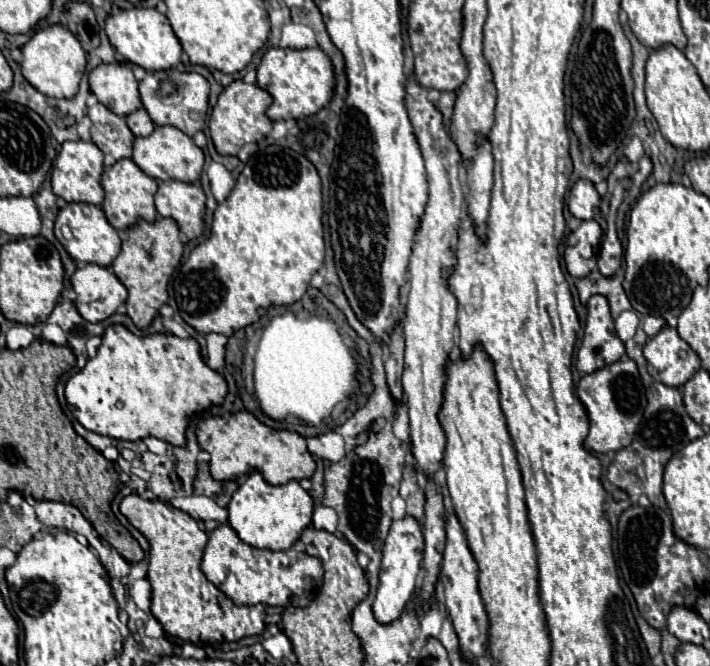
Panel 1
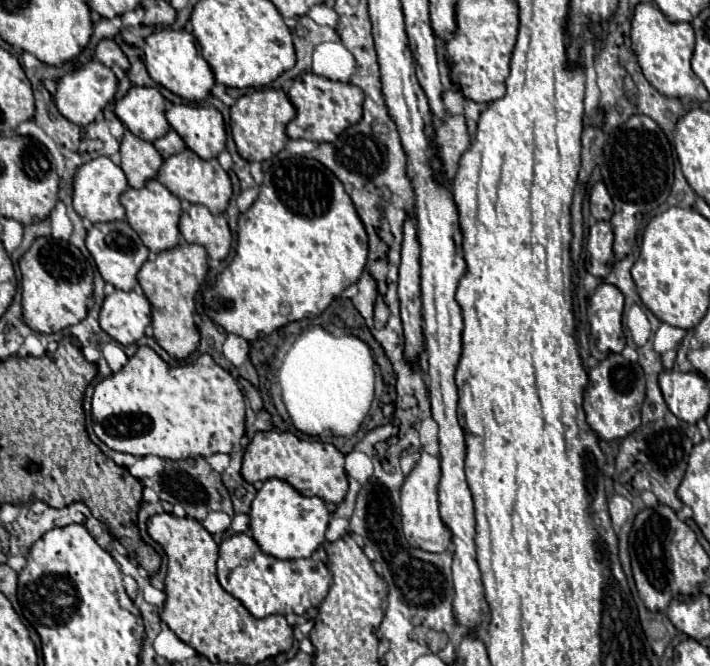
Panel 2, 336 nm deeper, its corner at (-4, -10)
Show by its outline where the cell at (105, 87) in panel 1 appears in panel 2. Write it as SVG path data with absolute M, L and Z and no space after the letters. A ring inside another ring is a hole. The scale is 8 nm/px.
M132 87L114 107L120 121L140 139L156 141L170 129L164 97L152 87Z

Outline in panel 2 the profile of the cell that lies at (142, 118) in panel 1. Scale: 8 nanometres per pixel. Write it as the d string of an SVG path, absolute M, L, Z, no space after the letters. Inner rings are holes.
M170 129L166 137L154 141L154 147L156 147L156 149L160 151L160 155L166 159L166 157L170 157L170 155L176 155L176 153L184 151L184 149L186 149L186 143L182 141L182 137L180 137L174 129Z

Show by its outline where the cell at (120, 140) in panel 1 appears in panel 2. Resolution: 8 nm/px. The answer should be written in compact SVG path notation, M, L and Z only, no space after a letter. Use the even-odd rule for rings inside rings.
M130 131L124 133L124 141L120 145L120 157L122 157L120 167L126 173L128 185L134 189L144 187L148 179L156 179L158 169L164 163L164 157L156 151L152 143L142 141Z

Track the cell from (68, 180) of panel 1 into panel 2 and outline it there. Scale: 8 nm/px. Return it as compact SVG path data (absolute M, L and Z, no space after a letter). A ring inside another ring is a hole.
M108 157L92 159L90 163L82 165L74 177L74 209L80 217L92 223L106 223L106 221L122 221L124 207L120 205L120 195L128 189L126 175L122 167L114 165Z

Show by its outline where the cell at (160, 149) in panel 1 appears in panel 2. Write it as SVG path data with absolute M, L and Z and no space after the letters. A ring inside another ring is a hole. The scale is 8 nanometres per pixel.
M190 149L182 151L182 153L178 153L178 155L172 155L172 157L168 157L168 159L164 159L164 165L160 167L156 179L158 179L162 185L166 185L178 199L204 205L204 207L208 207L210 211L214 211L214 215L224 213L224 209L228 207L230 197L232 197L230 177L228 177L228 173L220 167L218 159L204 161L204 159L200 159L200 157L198 157L194 151L190 151Z

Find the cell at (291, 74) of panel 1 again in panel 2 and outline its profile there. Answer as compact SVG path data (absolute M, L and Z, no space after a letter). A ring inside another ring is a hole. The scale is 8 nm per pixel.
M306 73L294 79L294 85L288 91L290 101L294 103L298 115L286 127L290 139L308 139L314 143L334 141L346 127L352 127L362 119L362 99L364 93L352 83L330 81L314 73Z

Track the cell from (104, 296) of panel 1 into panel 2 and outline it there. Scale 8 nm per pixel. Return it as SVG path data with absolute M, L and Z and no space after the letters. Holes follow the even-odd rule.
M114 291L104 299L100 327L118 343L132 345L152 323L150 301L136 291Z

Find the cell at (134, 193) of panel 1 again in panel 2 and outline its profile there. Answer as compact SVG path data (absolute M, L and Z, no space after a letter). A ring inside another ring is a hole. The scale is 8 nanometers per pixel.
M158 179L148 181L142 189L128 189L122 199L120 199L122 207L126 209L126 219L130 223L130 227L140 235L140 239L144 241L144 245L152 251L152 253L160 253L166 249L172 249L178 245L178 221L180 221L180 199L170 193Z

